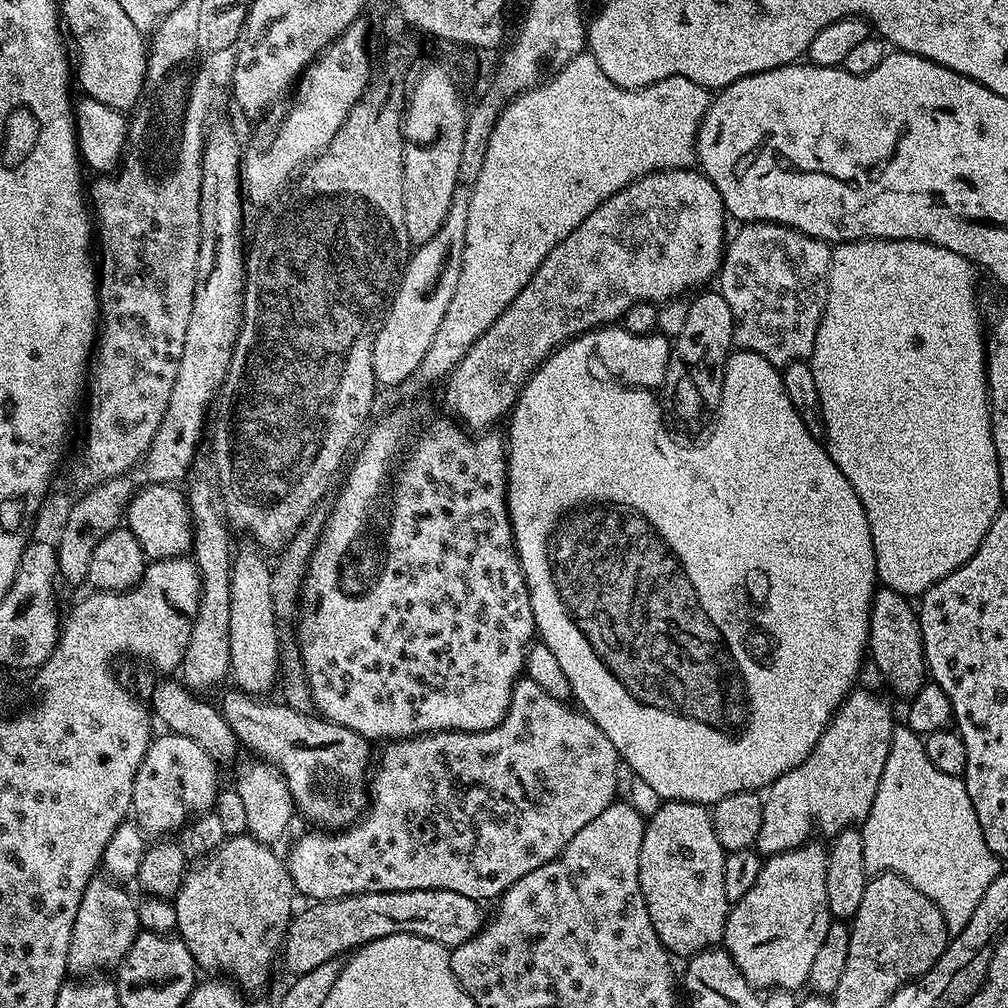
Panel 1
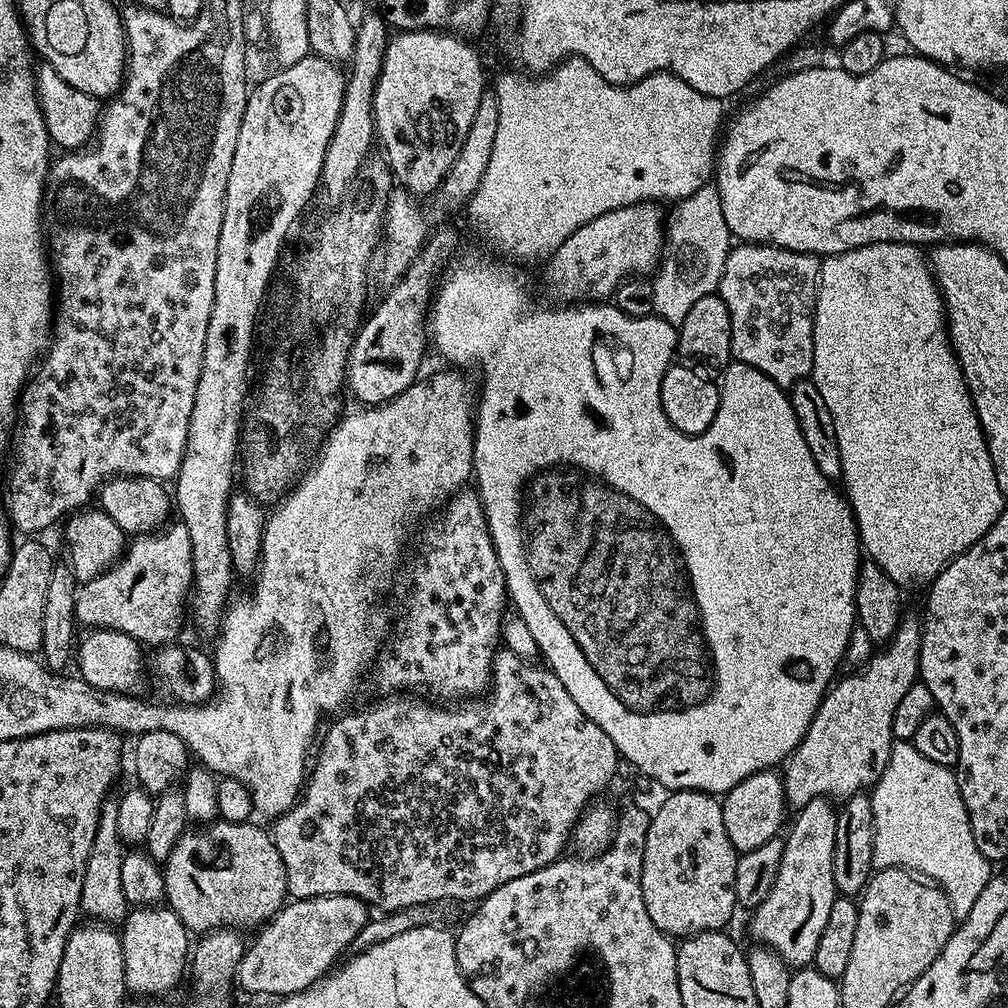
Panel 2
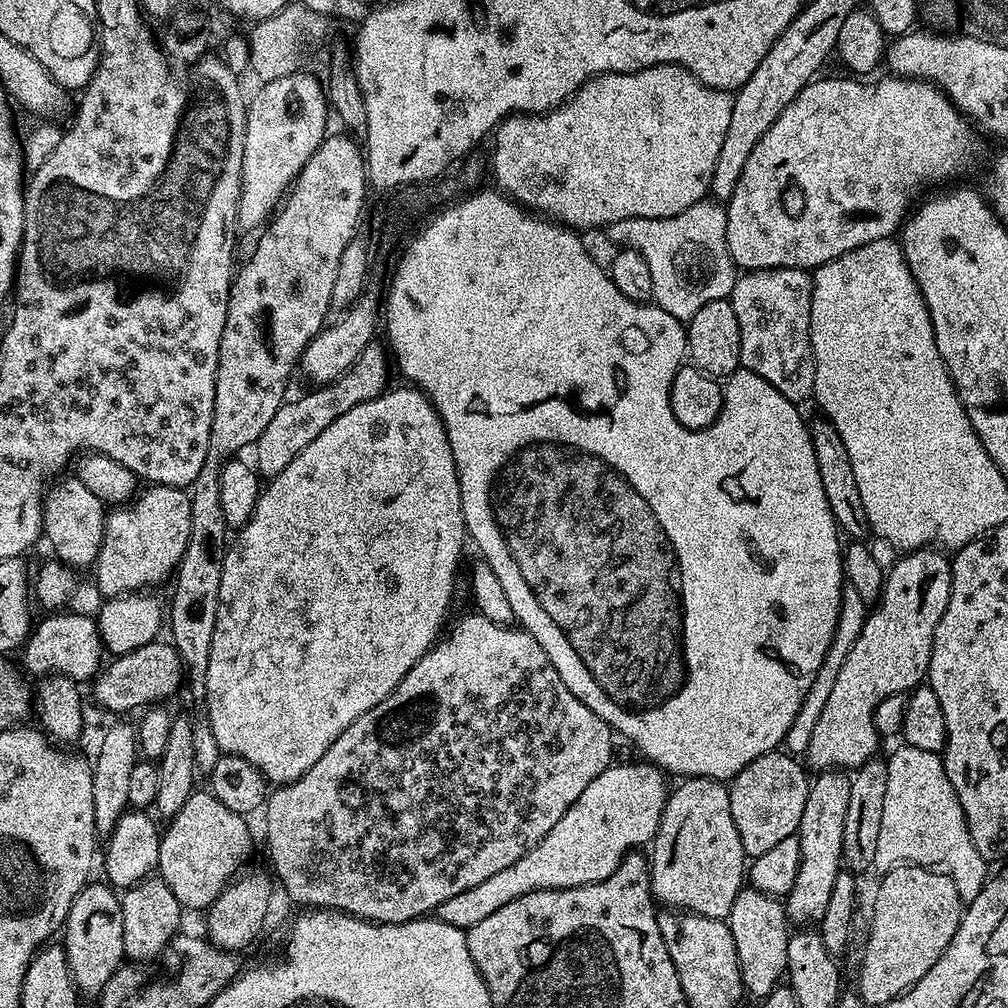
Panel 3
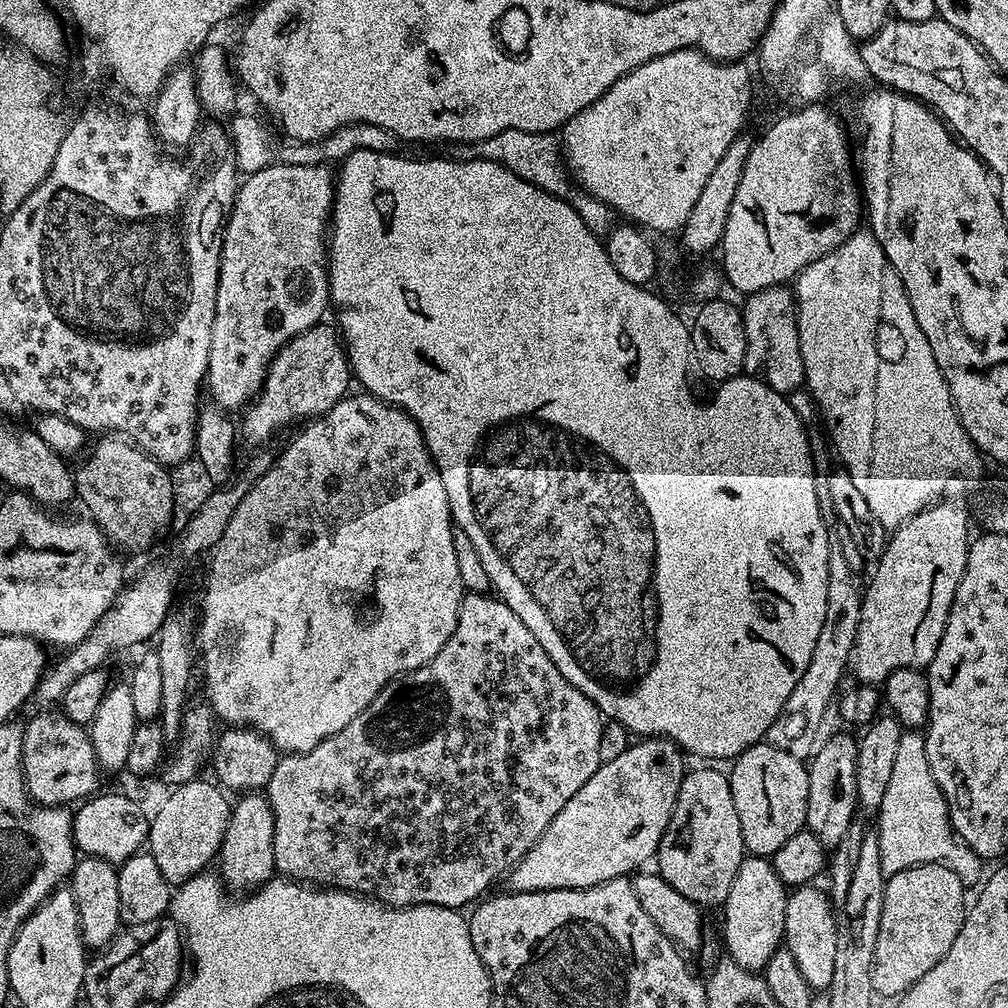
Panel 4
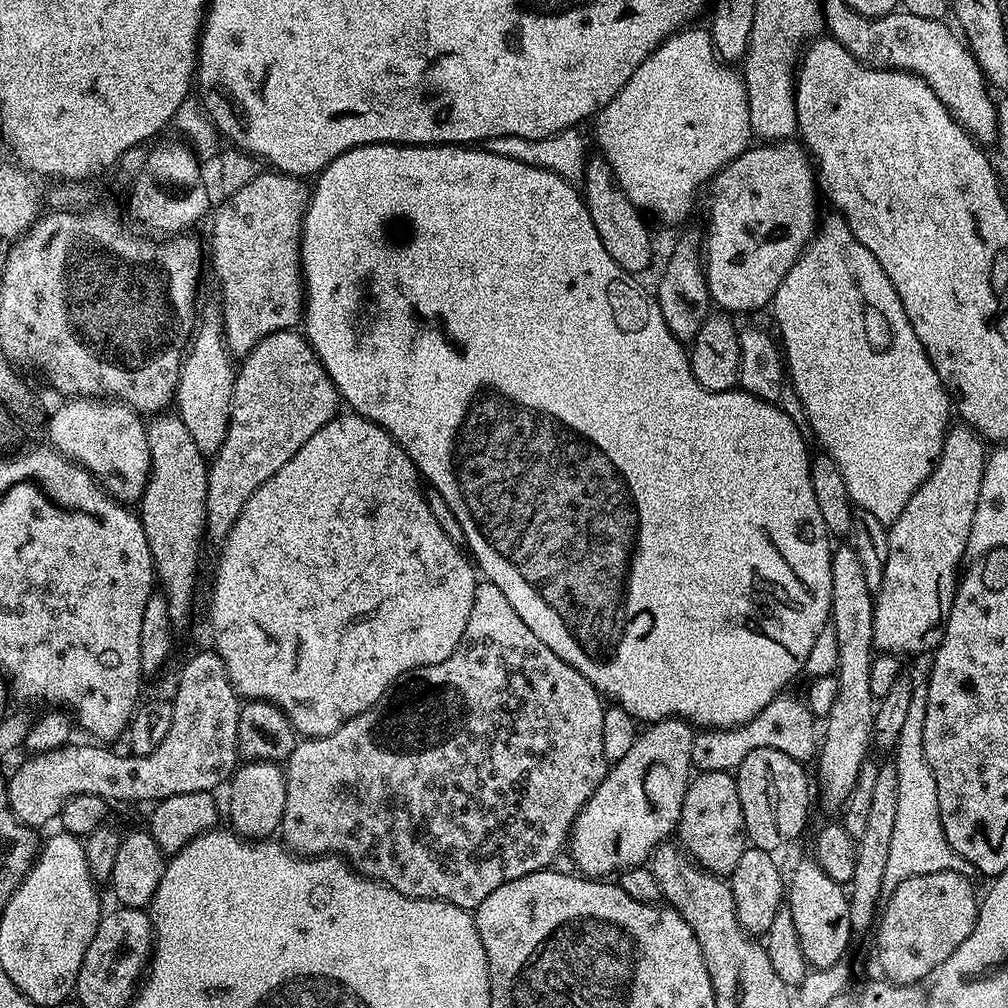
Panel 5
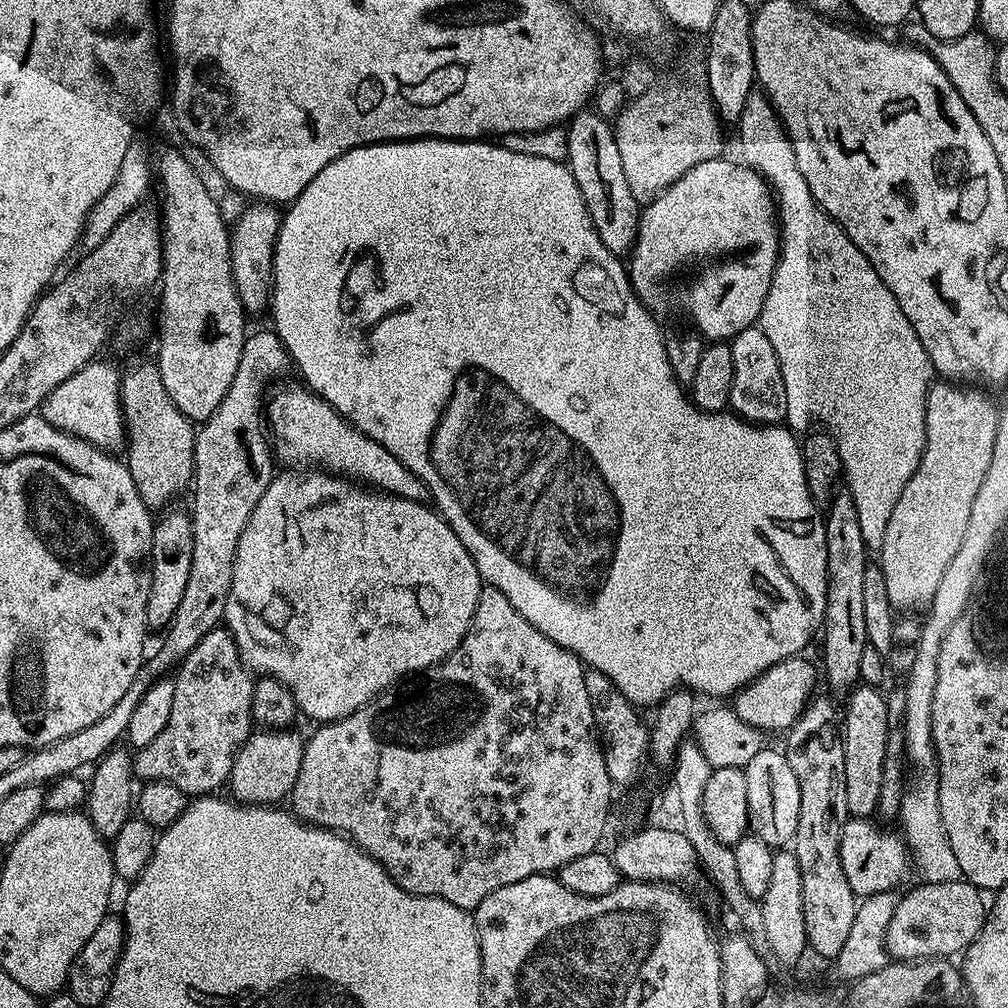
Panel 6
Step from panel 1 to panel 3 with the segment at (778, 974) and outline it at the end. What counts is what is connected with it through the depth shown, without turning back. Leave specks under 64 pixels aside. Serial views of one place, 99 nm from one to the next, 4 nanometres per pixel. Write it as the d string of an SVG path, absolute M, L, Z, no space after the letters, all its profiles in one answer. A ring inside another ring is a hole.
M824 770L811 777L806 806L800 823L800 865L798 878L786 897L786 915L793 925L812 926L826 914L834 878L842 870L842 830L846 826L846 809L850 803L850 776L844 770Z

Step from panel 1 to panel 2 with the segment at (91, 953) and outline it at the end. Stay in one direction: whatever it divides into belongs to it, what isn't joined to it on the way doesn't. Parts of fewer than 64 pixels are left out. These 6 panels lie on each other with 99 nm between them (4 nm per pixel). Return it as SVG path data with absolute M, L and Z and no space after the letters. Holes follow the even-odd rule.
M109 798L100 808L98 830L94 830L94 846L90 846L90 858L82 878L80 910L85 917L96 922L120 922L130 911L126 894L122 894L122 857L126 845L118 834L118 804L119 799Z

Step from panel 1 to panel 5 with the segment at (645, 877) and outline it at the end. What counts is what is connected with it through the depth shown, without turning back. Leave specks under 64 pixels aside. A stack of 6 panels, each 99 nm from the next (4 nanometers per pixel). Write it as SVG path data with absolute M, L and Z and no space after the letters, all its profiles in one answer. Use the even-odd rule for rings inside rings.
M731 771L693 775L685 790L678 827L679 843L701 868L724 878L738 866L746 847L742 802L738 802L736 777Z

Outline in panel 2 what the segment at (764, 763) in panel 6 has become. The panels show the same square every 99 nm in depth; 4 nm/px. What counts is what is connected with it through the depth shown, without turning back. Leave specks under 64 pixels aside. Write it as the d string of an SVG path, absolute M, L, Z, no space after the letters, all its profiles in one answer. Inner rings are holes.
M769 770L750 774L738 786L734 786L722 796L722 822L726 825L726 834L735 846L737 853L755 850L766 842L781 835L784 824L784 812L788 800L784 796L784 777L779 771Z

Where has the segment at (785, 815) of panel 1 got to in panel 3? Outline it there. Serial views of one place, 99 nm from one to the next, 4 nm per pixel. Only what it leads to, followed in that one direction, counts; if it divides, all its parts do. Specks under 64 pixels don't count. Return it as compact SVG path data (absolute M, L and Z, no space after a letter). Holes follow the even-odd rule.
M932 546L917 548L899 558L901 560L893 568L887 569L880 598L867 613L857 641L843 653L830 698L827 699L810 737L806 753L809 769L855 770L867 760L873 759L877 755L876 747L880 744L880 736L876 733L876 707L899 692L911 692L928 675L934 630L938 630L938 622L942 622L942 614L946 614L946 602L950 602L952 566L949 557Z

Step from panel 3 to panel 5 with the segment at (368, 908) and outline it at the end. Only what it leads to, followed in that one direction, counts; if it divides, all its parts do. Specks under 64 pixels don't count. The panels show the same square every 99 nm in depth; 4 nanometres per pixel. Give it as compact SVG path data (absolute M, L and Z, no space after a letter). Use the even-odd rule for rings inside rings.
M484 578L474 590L474 606L470 606L470 619L466 630L450 654L437 664L425 668L412 668L394 681L384 691L382 698L374 702L362 714L350 718L334 734L304 738L297 743L283 765L286 778L286 810L282 810L282 822L278 829L279 839L289 852L297 856L337 855L348 861L361 876L385 884L387 888L398 890L404 896L419 900L445 900L459 908L474 910L498 886L526 874L542 872L553 867L559 852L565 851L572 823L586 802L598 790L607 775L610 761L602 754L602 718L606 704L596 687L574 666L562 662L546 642L541 642L514 614L514 606L506 599L506 594Z

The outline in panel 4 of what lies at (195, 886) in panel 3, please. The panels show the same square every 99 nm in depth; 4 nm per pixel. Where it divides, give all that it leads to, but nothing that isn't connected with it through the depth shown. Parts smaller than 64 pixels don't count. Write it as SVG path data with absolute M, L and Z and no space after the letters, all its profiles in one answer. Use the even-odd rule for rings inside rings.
M204 779L175 785L169 791L172 793L161 802L160 809L150 816L146 851L152 855L154 862L158 862L158 870L162 870L172 886L183 884L191 876L201 875L207 869L204 867L217 859L224 841L232 813L230 800L223 796L225 793L211 779Z

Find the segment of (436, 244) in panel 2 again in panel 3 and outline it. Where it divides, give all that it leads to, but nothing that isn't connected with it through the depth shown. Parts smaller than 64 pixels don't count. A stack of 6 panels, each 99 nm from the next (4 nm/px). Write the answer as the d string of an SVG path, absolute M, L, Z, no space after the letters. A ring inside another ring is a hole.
M368 344L359 355L358 362L334 383L319 385L311 389L312 392L296 400L289 399L281 405L254 445L254 464L259 475L271 478L281 473L298 453L334 422L334 418L340 417L362 402L380 396L387 389L387 366L390 366L390 360L387 351L382 346L381 349L378 344Z

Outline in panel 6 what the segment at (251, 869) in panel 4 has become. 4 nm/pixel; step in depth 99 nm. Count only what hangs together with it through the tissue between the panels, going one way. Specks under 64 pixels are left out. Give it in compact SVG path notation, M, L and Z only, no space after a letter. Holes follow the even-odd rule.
M256 730L238 750L238 758L230 777L231 795L245 804L275 805L291 797L298 770L302 770L302 754L306 740L296 730Z

